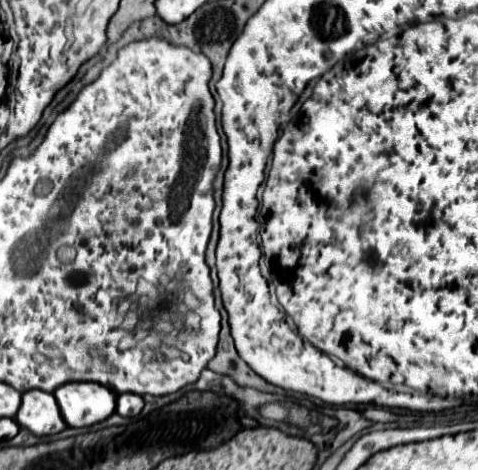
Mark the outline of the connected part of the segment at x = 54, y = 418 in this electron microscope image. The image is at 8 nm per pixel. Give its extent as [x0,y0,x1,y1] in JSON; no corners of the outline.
[16,390,66,436]

